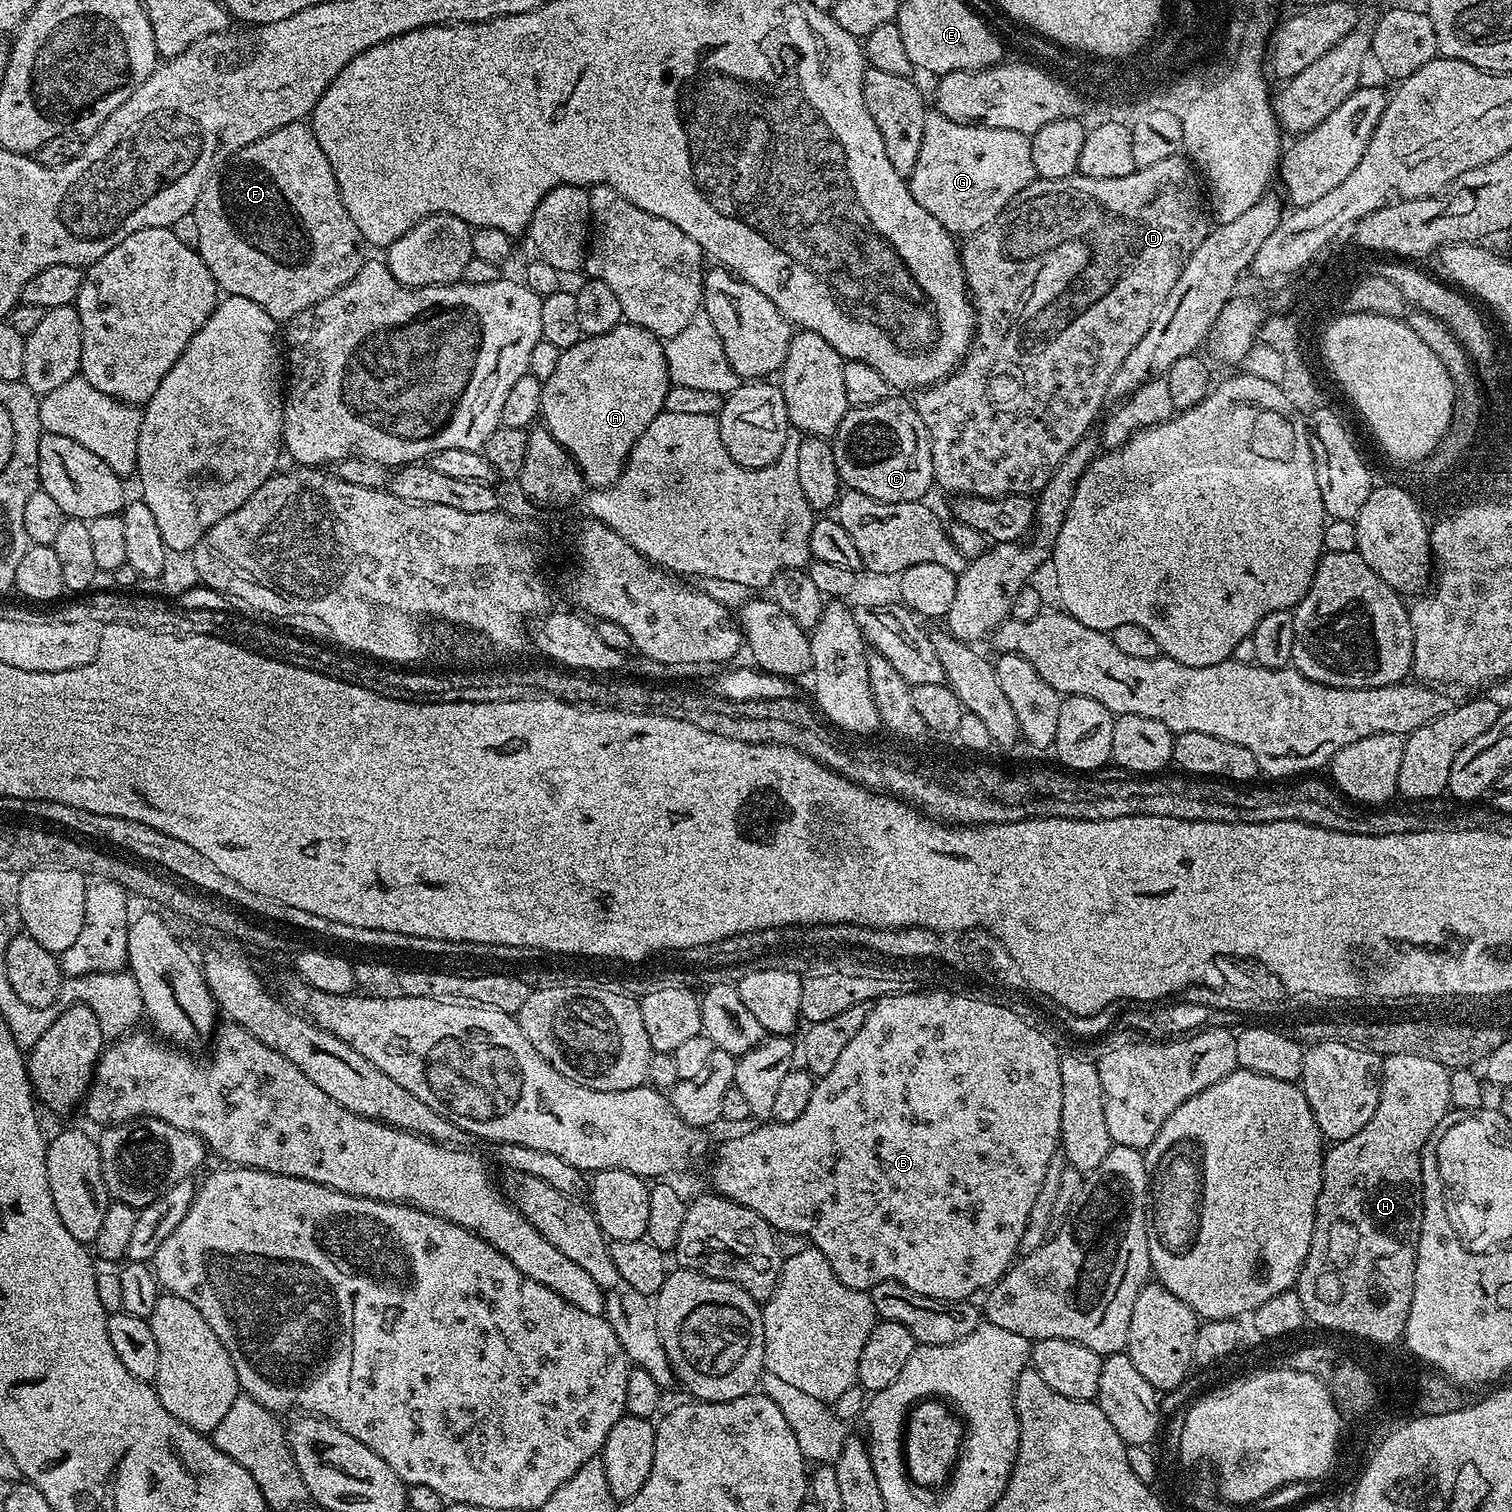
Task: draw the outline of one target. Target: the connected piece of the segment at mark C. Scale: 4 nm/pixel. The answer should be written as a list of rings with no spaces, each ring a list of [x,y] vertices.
[[[889,395],[887,400],[879,400],[873,404],[849,407],[830,437],[834,466],[838,466],[841,485],[847,486],[853,492],[866,494],[872,500],[887,504],[923,501],[924,495],[934,488],[930,438],[926,434],[926,426],[922,426],[922,418],[918,418],[913,401],[899,400],[896,396],[899,395]]]

